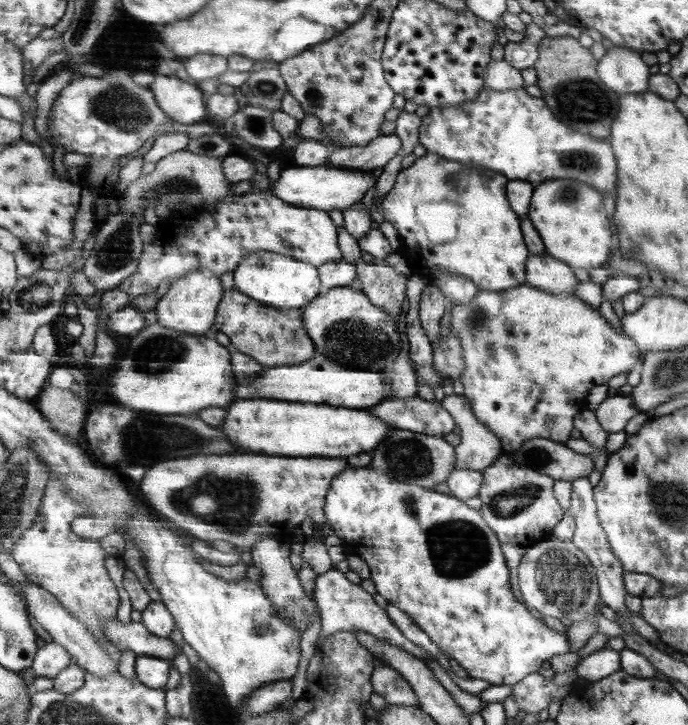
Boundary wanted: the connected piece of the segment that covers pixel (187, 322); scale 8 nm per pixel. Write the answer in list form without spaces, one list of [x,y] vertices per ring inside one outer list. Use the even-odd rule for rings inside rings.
[[[191,272],[184,278],[174,281],[157,302],[154,311],[158,319],[157,323],[178,332],[206,334],[215,324],[215,316],[223,298],[220,282],[220,276],[212,276],[211,272]]]

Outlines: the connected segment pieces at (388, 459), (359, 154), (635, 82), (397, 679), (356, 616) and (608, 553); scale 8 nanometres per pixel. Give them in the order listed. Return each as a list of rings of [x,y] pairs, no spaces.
[[[394,429],[382,443],[371,452],[372,461],[368,468],[378,469],[406,484],[421,485],[434,489],[438,483],[446,481],[455,470],[455,448],[443,437],[428,436],[424,433]]]
[[[394,133],[379,136],[366,146],[336,147],[329,156],[328,167],[358,173],[373,172],[386,167],[400,147],[401,140]]]
[[[614,46],[600,60],[599,74],[603,83],[622,97],[648,91],[649,67],[635,50]]]
[[[375,660],[375,670],[371,676],[374,692],[380,695],[388,705],[418,706],[420,703],[409,682],[388,664]]]
[[[336,568],[329,572],[318,575],[314,580],[314,600],[320,612],[320,622],[322,629],[318,635],[317,645],[320,646],[326,640],[327,636],[339,632],[365,632],[371,634],[384,643],[390,643],[392,646],[402,648],[406,653],[413,655],[420,661],[434,661],[434,658],[424,652],[424,648],[420,648],[416,644],[407,640],[400,632],[400,629],[390,620],[386,609],[380,607],[375,601],[374,596],[365,592],[360,585],[353,584],[346,579],[345,574]]]
[[[582,477],[572,481],[571,504],[569,514],[574,518],[576,530],[573,537],[573,544],[580,550],[586,558],[591,562],[594,568],[594,574],[597,576],[597,584],[599,585],[599,594],[606,605],[614,610],[618,619],[622,619],[627,623],[632,623],[636,634],[644,637],[646,641],[654,645],[654,642],[659,642],[659,633],[650,626],[638,613],[634,613],[627,609],[625,605],[626,589],[624,589],[624,582],[622,581],[622,572],[624,566],[618,560],[618,557],[610,550],[608,545],[608,537],[603,530],[600,520],[598,519],[597,506],[594,498],[594,486],[588,481],[588,477]]]

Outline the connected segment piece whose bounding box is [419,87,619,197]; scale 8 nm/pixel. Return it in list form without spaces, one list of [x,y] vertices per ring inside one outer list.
[[[524,87],[516,90],[506,90],[504,92],[494,92],[485,88],[480,92],[478,99],[468,104],[462,104],[459,108],[431,108],[428,114],[423,116],[421,120],[419,147],[421,151],[437,154],[446,160],[464,162],[465,165],[474,164],[474,166],[483,166],[484,170],[489,170],[490,172],[502,172],[503,176],[506,176],[510,181],[530,181],[533,188],[538,186],[540,183],[543,183],[545,180],[570,178],[585,182],[586,184],[597,188],[597,191],[600,191],[601,193],[605,193],[607,190],[608,192],[612,192],[612,190],[614,190],[613,196],[615,197],[616,182],[618,182],[619,178],[619,166],[609,138],[595,138],[594,136],[590,136],[588,133],[576,132],[570,125],[566,125],[563,121],[558,119],[555,113],[551,111],[550,106],[547,105],[547,102],[545,102],[542,98],[534,98],[530,96],[530,94],[526,93]]]

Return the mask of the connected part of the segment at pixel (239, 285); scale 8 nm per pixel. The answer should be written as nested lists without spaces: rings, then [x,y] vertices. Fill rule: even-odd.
[[[270,251],[246,255],[233,272],[233,279],[233,288],[238,292],[252,297],[252,300],[257,300],[262,305],[284,311],[301,310],[322,293],[322,281],[319,279],[319,271],[315,265]]]

